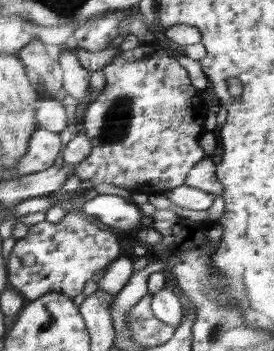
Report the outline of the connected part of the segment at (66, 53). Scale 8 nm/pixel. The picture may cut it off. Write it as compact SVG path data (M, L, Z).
M62 50L60 52L60 66L63 74L62 92L70 94L79 100L80 103L90 103L92 91L89 90L91 84L91 72L84 69L78 63L72 50Z

